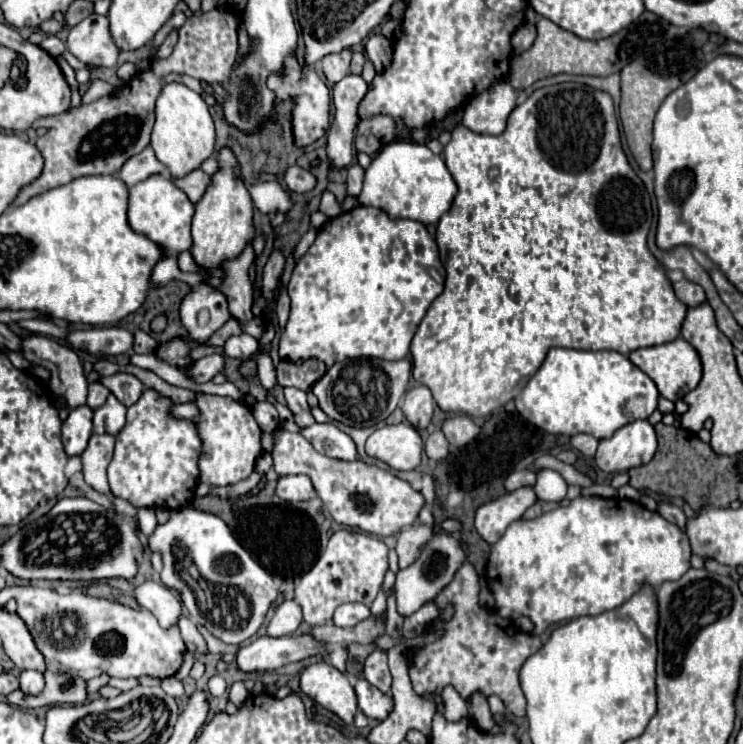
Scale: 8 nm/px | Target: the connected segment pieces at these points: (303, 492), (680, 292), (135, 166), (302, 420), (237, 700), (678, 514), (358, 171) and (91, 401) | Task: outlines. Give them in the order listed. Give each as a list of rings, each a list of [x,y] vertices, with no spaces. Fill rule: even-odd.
[[[284,476],[278,480],[276,494],[288,502],[300,502],[314,494],[314,486],[308,476]]]
[[[680,280],[680,282],[674,282],[674,292],[676,296],[690,308],[694,306],[700,306],[706,302],[706,294],[702,290],[702,286],[690,282],[690,280]]]
[[[146,146],[146,150],[142,150],[140,154],[136,154],[124,162],[118,176],[126,182],[126,186],[134,186],[152,174],[168,176],[168,170],[166,170],[166,166],[162,166],[162,162],[158,162],[154,150],[150,146]]]
[[[286,386],[284,388],[284,396],[286,396],[288,408],[292,410],[294,420],[298,422],[298,426],[304,428],[304,426],[311,426],[315,423],[307,402],[307,392]]]
[[[234,682],[234,684],[232,684],[230,688],[230,700],[232,700],[238,708],[246,702],[248,696],[250,696],[250,692],[246,690],[246,686],[244,686],[242,682]]]
[[[660,504],[660,506],[658,506],[658,512],[660,512],[668,522],[676,524],[680,530],[686,530],[688,518],[686,518],[686,514],[682,512],[682,508],[672,506],[672,504]]]
[[[354,164],[354,166],[348,166],[348,178],[346,178],[346,196],[358,196],[360,190],[362,190],[362,182],[364,182],[364,170]]]
[[[90,382],[90,384],[88,384],[88,400],[86,400],[86,404],[88,404],[92,410],[96,410],[98,406],[102,406],[102,404],[106,402],[108,394],[110,394],[110,390],[108,390],[104,384],[100,384],[100,382]]]

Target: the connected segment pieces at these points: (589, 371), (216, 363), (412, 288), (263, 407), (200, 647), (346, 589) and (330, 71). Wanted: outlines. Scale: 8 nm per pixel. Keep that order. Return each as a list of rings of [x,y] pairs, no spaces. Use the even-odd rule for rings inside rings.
[[[552,348],[540,366],[540,370],[528,380],[520,396],[516,398],[516,410],[534,426],[540,430],[546,430],[550,434],[592,434],[594,438],[610,438],[618,428],[648,418],[658,408],[658,388],[654,382],[638,370],[628,356],[622,356],[620,352],[594,352],[594,350],[572,350],[572,348]]]
[[[216,352],[210,356],[204,356],[194,362],[194,382],[210,382],[216,374],[224,370],[224,354]]]
[[[358,206],[328,220],[320,228],[314,244],[294,266],[288,284],[292,308],[288,324],[280,334],[280,358],[290,362],[318,358],[326,366],[360,356],[382,360],[404,358],[426,310],[444,290],[444,286],[426,272],[430,266],[444,270],[438,258],[438,246],[420,222],[390,220],[382,210],[370,206]]]
[[[257,402],[252,409],[252,414],[255,420],[258,420],[263,432],[270,433],[280,426],[278,410],[270,402]]]
[[[186,614],[180,616],[178,628],[180,628],[180,632],[182,632],[182,638],[184,638],[188,650],[196,650],[196,652],[204,652],[204,650],[206,650],[206,640],[202,638],[202,634],[200,634],[198,628],[196,628],[196,624],[194,624]]]
[[[338,530],[332,534],[324,554],[318,558],[316,566],[296,578],[294,600],[302,608],[304,622],[310,626],[322,626],[332,622],[334,610],[344,602],[362,602],[370,606],[380,592],[382,578],[388,570],[388,548],[376,536],[366,536],[362,532]]]
[[[342,50],[338,54],[328,54],[322,58],[322,72],[328,82],[340,82],[350,72],[350,50]]]

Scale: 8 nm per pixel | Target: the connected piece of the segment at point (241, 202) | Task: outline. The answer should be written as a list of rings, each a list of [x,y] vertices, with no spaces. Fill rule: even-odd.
[[[224,148],[216,154],[216,160],[220,164],[220,172],[212,176],[212,186],[196,204],[196,214],[192,220],[192,256],[200,268],[218,268],[224,262],[238,258],[254,240],[254,206],[246,186],[238,178],[240,170],[236,166],[236,158]]]

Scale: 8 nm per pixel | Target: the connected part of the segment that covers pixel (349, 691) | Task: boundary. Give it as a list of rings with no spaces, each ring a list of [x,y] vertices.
[[[314,662],[302,672],[300,688],[314,702],[338,714],[346,724],[354,722],[358,712],[358,698],[348,674],[326,662]]]

